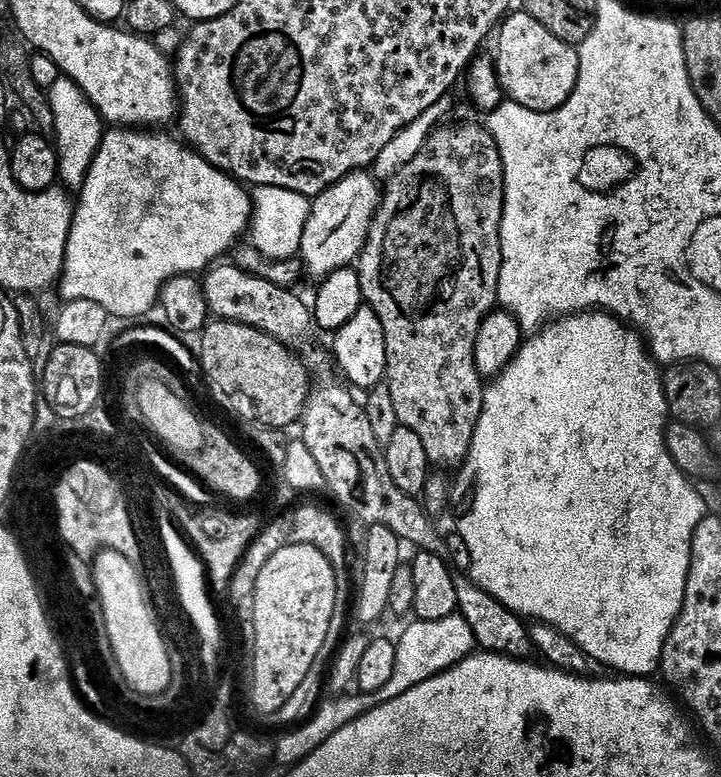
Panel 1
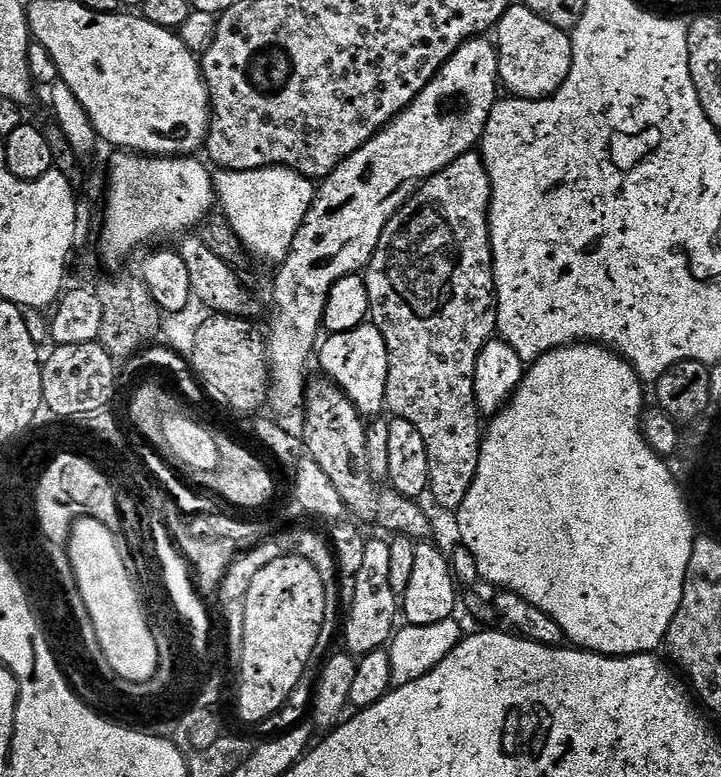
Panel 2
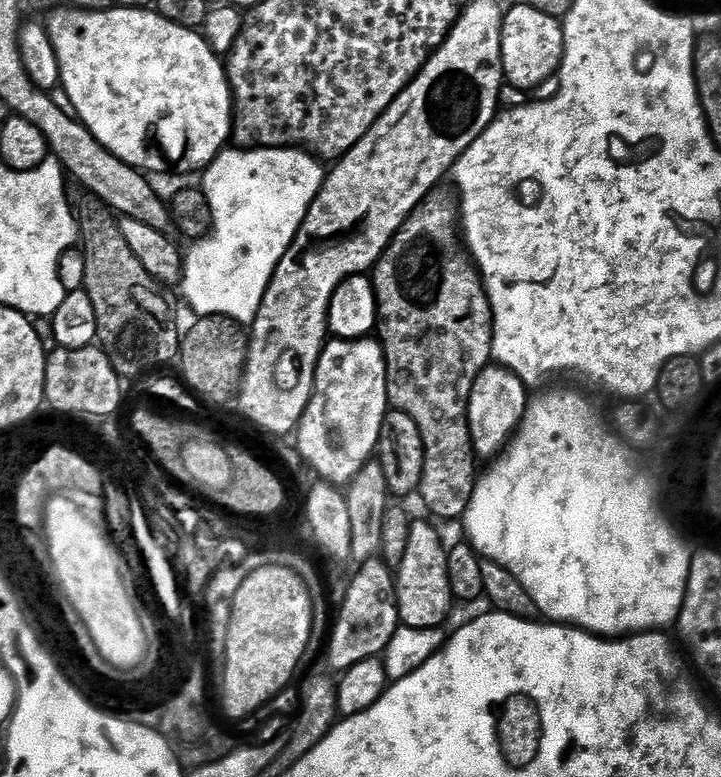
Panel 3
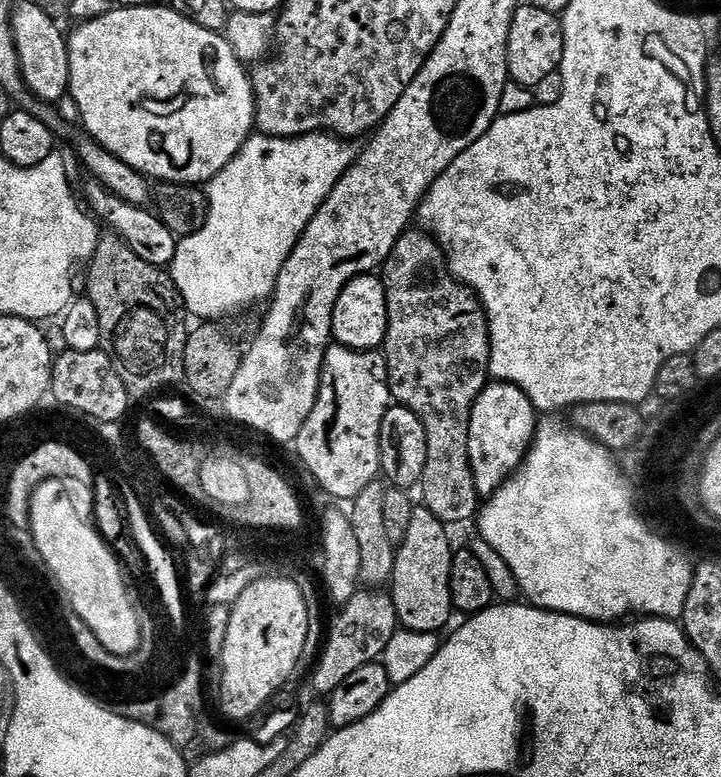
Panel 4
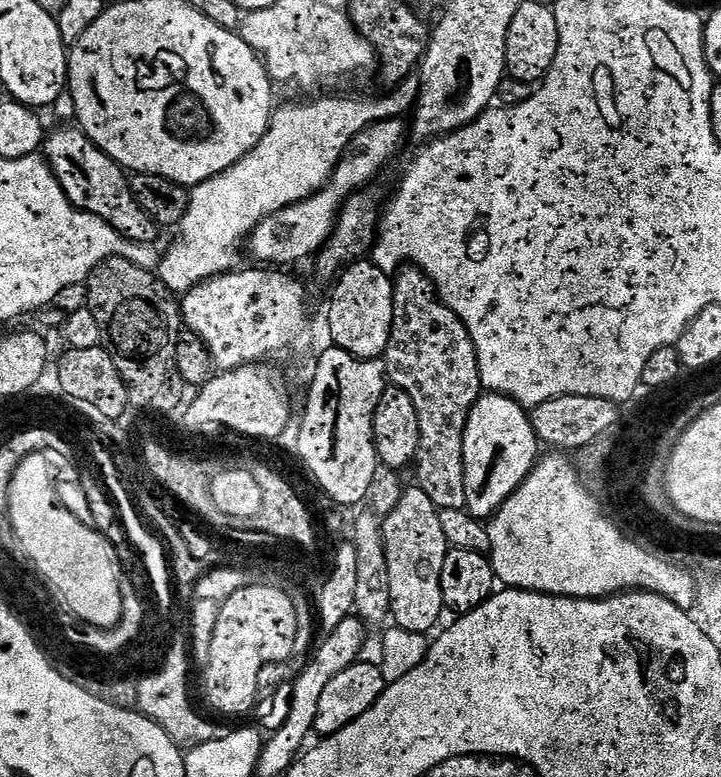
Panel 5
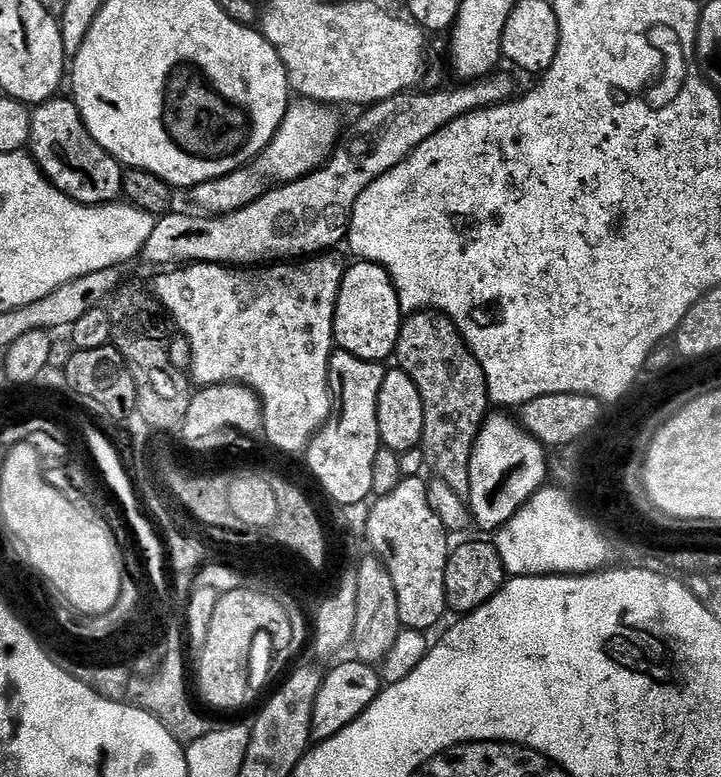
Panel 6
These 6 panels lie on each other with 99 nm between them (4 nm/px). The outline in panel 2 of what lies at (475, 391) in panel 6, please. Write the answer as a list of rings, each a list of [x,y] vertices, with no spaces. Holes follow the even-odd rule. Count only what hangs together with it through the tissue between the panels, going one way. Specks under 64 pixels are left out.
[[[473,150],[417,188],[390,218],[378,246],[363,273],[368,291],[371,323],[382,334],[388,351],[387,411],[410,422],[425,439],[429,459],[428,492],[432,502],[458,509],[470,494],[478,470],[482,413],[474,394],[474,366],[482,346],[497,335],[496,279],[492,273],[492,235],[488,232],[488,209],[492,207],[492,183],[483,155]]]

